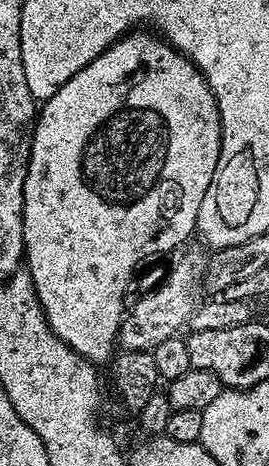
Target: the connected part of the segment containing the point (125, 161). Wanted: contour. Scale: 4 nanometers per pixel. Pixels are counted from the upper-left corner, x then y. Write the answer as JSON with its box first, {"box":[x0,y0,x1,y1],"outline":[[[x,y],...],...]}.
{"box":[24,32,222,364],"outline":[[[144,32],[125,34],[110,48],[106,48],[106,52],[90,60],[90,64],[82,68],[82,72],[70,76],[70,80],[66,80],[66,84],[62,84],[62,88],[58,88],[54,96],[43,99],[36,115],[36,131],[32,134],[32,151],[26,172],[24,185],[26,272],[32,277],[49,328],[89,364],[104,361],[107,363],[117,349],[120,324],[126,313],[124,296],[129,293],[128,281],[131,280],[136,265],[146,261],[147,258],[154,257],[155,254],[168,254],[175,246],[182,245],[188,237],[193,237],[202,196],[206,196],[210,188],[210,180],[214,180],[214,168],[218,168],[222,128],[218,104],[210,84],[204,79],[203,72],[187,56],[175,50],[170,42],[165,42],[163,38],[152,32],[140,33]]]}

